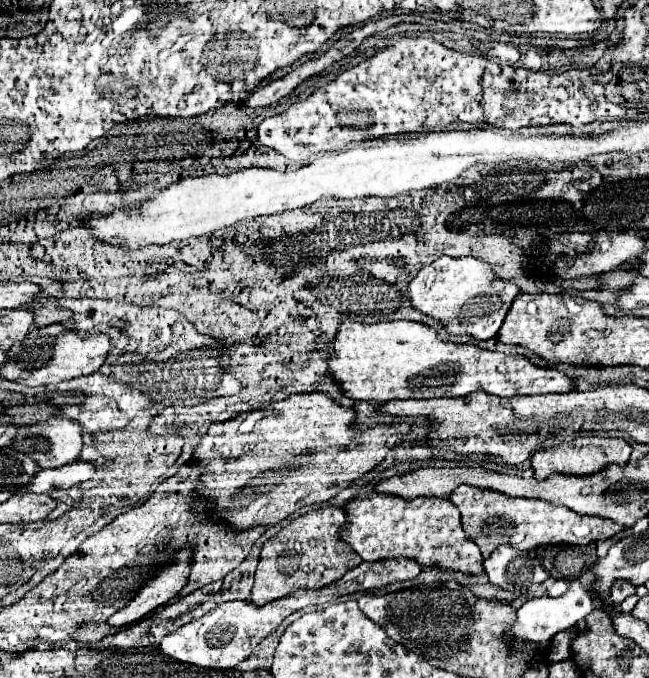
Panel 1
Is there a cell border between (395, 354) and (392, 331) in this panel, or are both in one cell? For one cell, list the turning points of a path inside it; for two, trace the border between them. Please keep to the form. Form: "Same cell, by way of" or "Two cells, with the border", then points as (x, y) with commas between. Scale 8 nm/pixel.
Same cell, by way of (391, 343)

